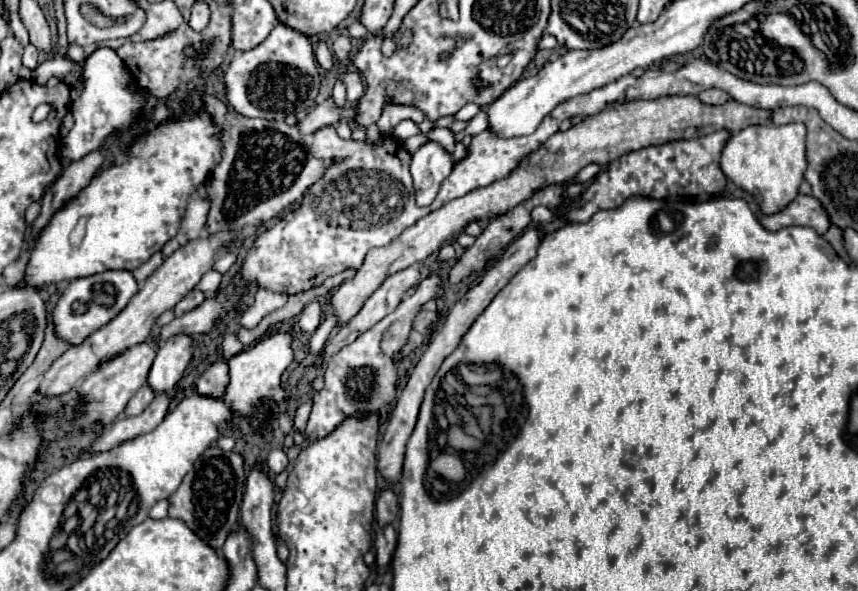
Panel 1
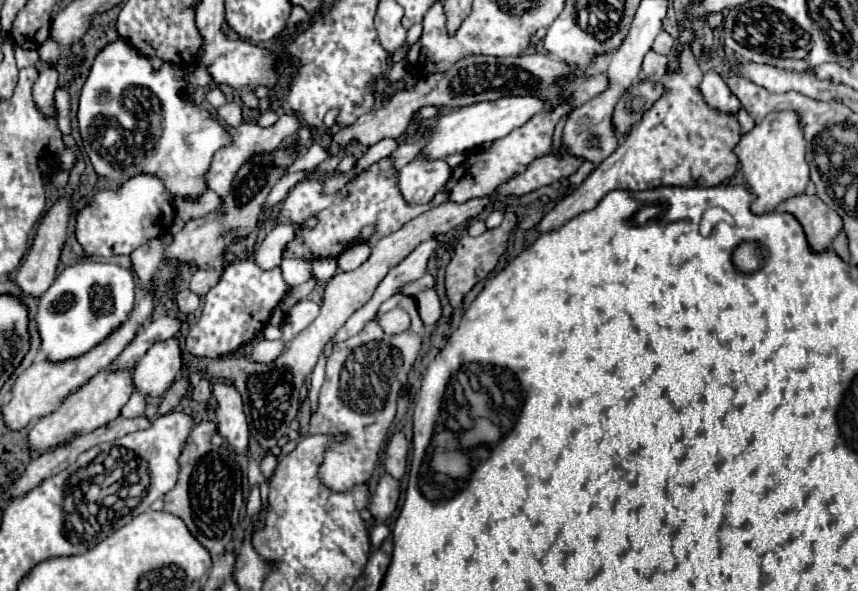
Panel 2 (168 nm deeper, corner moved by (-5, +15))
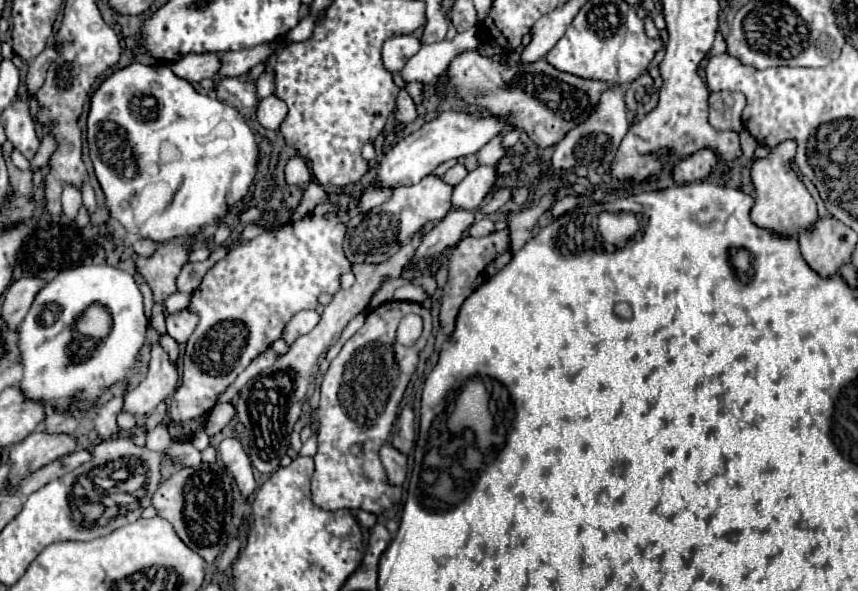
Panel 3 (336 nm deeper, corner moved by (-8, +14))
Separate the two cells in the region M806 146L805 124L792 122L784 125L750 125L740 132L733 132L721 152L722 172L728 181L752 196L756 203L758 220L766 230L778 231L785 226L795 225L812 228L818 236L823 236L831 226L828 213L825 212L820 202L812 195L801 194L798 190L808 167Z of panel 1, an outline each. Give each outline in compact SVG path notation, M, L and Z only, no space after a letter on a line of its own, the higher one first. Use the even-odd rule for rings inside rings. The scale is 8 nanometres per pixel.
M801 122L784 125L750 125L740 132L731 133L721 152L720 168L728 181L752 196L757 210L761 211L762 215L772 215L781 212L799 194L798 188L808 167L806 146L807 128Z
M801 193L797 194L781 212L762 215L761 211L756 210L756 215L760 224L770 231L778 231L785 226L795 225L812 228L818 236L823 236L831 226L828 213L820 202L812 195Z

